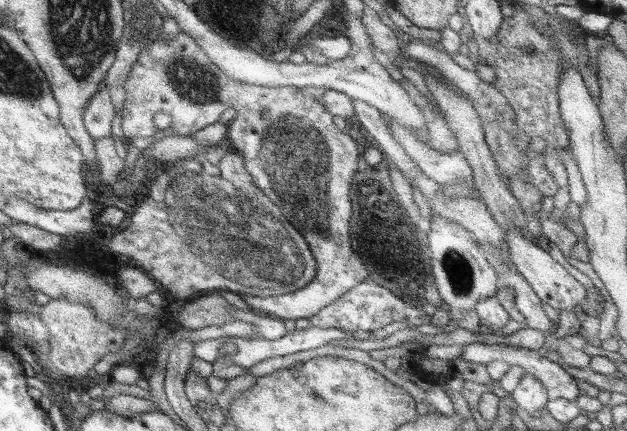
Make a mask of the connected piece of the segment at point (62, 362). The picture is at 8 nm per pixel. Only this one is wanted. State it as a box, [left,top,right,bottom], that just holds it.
[37,298,129,379]

